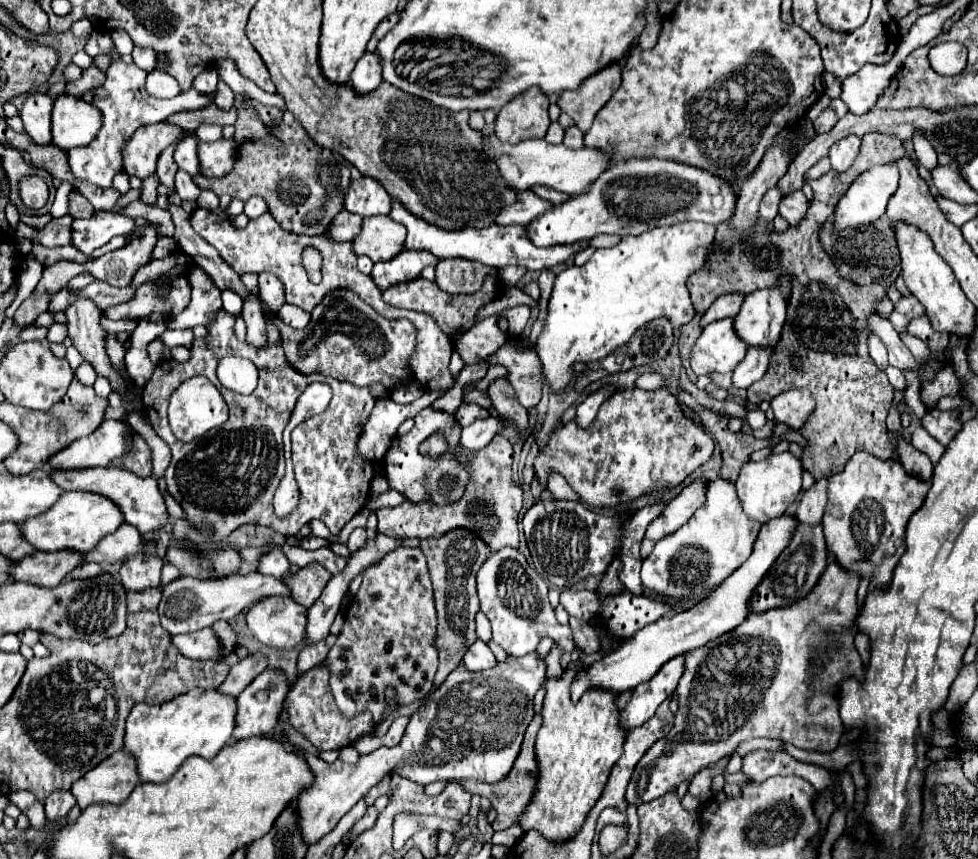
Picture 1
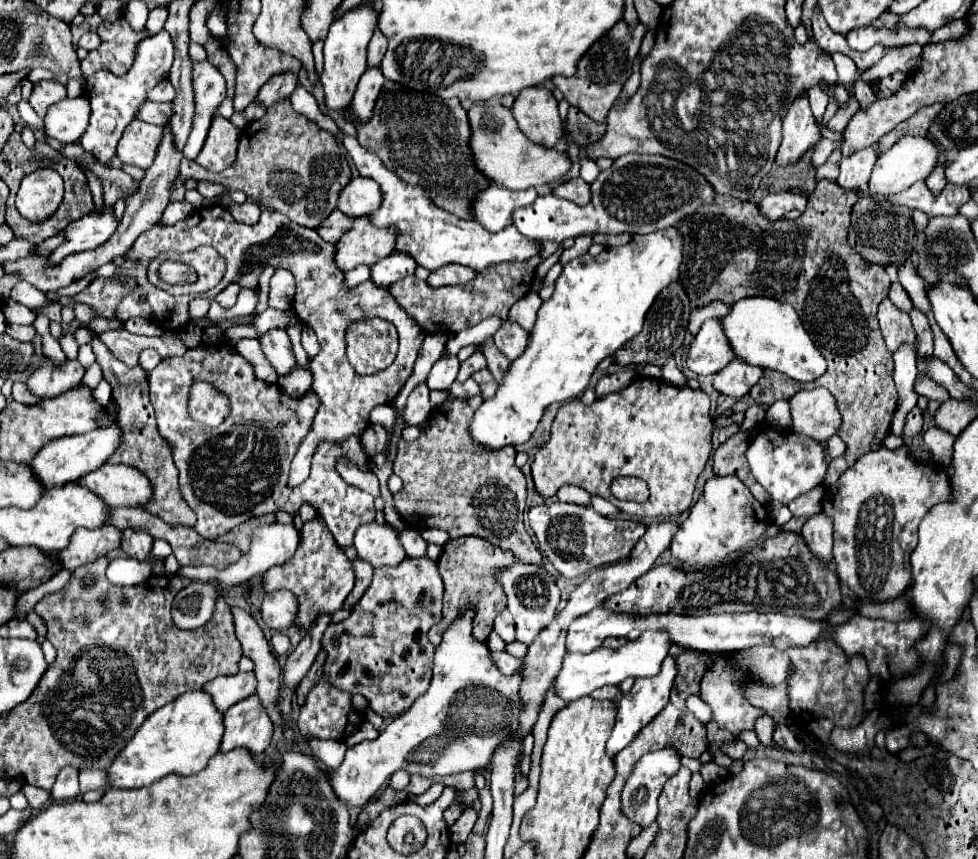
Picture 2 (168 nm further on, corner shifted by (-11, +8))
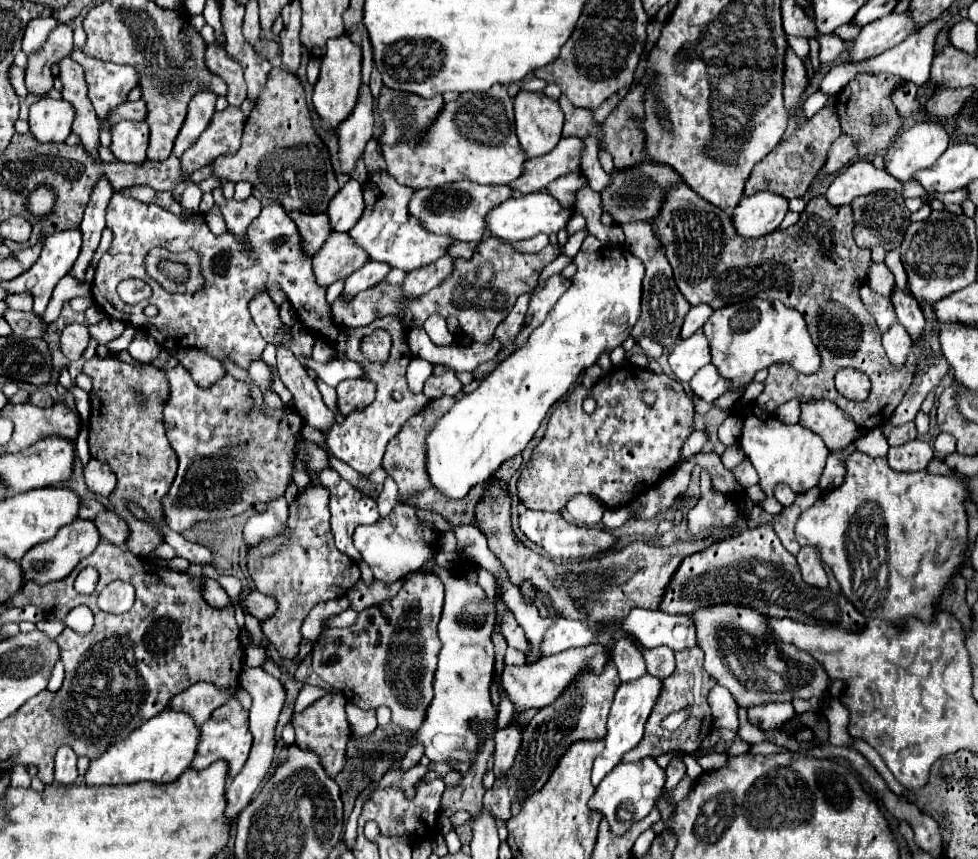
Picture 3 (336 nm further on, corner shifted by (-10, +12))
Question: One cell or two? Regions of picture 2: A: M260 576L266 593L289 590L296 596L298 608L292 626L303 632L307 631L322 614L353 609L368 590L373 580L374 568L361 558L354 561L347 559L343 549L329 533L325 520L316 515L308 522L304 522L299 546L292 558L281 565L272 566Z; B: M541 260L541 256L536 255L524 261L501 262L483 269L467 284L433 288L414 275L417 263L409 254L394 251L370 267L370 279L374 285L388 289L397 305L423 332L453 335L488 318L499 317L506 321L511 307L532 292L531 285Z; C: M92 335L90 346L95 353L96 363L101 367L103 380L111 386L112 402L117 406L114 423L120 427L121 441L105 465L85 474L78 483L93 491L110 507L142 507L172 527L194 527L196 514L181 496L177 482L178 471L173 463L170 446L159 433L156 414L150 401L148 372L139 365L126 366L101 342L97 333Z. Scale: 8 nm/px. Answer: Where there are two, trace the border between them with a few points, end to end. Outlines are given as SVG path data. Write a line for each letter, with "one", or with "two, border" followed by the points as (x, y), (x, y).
A: two, border (352, 561), (355, 579), (353, 587), (344, 599), (342, 608)
B: two, border (413, 275), (405, 275), (387, 288)
C: two, border (107, 463), (130, 465), (138, 469), (147, 478), (151, 492), (142, 507)

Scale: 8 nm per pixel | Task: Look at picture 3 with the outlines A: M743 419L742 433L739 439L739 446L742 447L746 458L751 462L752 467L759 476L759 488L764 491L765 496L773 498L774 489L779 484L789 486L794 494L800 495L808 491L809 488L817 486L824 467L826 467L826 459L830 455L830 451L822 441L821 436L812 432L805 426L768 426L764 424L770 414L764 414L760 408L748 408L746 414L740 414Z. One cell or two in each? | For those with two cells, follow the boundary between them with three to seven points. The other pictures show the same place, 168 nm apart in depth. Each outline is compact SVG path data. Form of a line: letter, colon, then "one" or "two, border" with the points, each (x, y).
A: one

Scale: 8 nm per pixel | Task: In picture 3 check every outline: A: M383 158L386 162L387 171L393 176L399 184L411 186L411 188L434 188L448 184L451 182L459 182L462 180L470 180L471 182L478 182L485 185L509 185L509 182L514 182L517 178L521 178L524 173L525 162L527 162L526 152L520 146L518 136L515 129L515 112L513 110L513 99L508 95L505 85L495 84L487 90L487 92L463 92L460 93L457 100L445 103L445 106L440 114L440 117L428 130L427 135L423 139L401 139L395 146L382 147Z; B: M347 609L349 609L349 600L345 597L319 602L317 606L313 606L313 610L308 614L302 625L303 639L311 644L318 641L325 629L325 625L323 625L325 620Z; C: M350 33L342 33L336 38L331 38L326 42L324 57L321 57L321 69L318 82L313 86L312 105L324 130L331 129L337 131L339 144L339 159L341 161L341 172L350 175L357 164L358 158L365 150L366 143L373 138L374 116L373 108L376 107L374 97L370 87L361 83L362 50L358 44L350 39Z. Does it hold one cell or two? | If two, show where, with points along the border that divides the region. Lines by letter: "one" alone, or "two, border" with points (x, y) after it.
A: one
B: one
C: two, border (361, 83), (351, 111), (336, 130)

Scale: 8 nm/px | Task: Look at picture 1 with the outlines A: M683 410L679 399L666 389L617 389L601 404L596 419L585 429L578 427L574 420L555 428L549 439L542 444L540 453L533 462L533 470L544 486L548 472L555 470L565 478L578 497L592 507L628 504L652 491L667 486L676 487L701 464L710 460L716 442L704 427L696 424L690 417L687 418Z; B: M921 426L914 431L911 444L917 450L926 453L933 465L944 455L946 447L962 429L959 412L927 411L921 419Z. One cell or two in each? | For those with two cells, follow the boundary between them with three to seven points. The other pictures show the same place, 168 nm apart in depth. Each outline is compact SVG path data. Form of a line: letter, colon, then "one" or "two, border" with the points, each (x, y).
A: one
B: two, border (921, 426), (933, 437), (945, 447)

